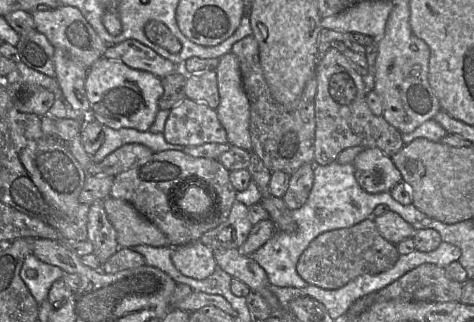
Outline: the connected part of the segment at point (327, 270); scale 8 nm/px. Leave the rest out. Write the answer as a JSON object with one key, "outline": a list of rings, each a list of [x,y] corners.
{"outline":[[[368,218],[349,228],[331,230],[317,236],[299,257],[296,271],[308,285],[335,290],[361,275],[377,275],[391,269],[399,256],[396,245],[383,238],[374,219]]]}

